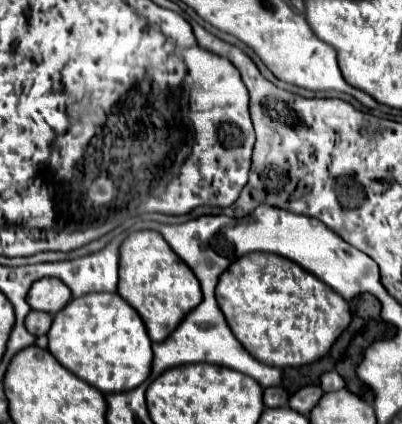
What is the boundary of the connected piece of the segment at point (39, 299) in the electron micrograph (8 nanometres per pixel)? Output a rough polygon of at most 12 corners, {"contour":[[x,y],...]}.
{"contour":[[57,277],[35,281],[27,295],[31,309],[57,313],[71,291]]}

